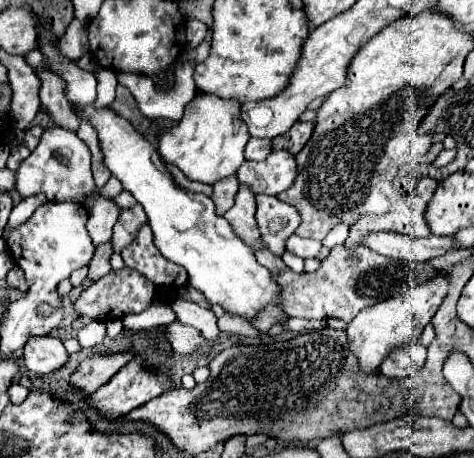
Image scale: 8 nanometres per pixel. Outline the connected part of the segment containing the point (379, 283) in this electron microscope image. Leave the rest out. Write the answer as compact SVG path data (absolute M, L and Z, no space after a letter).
M339 244L331 248L329 256L321 262L321 268L315 272L301 272L295 274L285 262L275 256L269 248L259 248L255 250L255 258L259 264L271 270L275 282L283 288L283 302L285 302L285 312L295 318L343 318L345 322L351 322L353 316L365 308L373 306L385 298L391 298L393 294L399 294L405 290L405 274L407 274L407 284L409 284L409 274L413 264L393 260L387 256L373 254L365 246L345 246Z

